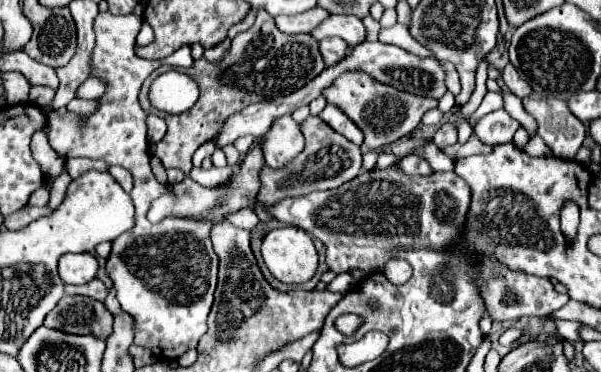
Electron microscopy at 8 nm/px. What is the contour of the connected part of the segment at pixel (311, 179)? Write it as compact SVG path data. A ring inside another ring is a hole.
M309 116L301 124L301 132L307 138L305 150L283 170L273 170L269 166L261 172L261 190L257 200L261 206L269 208L287 196L305 196L313 190L331 190L339 188L347 180L353 180L361 172L361 150L351 140L335 132L329 124L325 124L319 116Z

